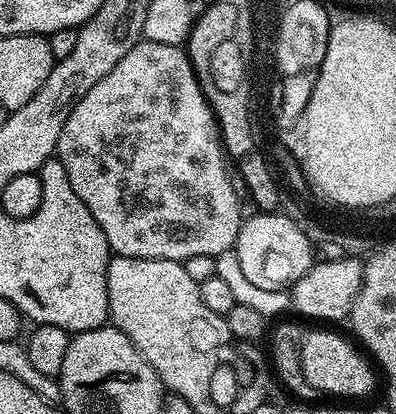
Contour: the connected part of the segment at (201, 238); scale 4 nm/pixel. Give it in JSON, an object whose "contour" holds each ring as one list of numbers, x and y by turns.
{"contour":[[141,39,134,45,129,51,129,55,125,55,125,59,121,59,121,63,117,63,117,67,113,67,113,71,109,71,109,75,97,79,97,83,93,83,93,87,89,87,89,91,85,91,82,99,71,108,69,119,65,119,65,127,59,136,57,159,61,163,61,167,65,167,65,175,69,175,69,184,72,185,73,191,77,191,77,199,81,199,81,203,85,203,85,207,89,207,93,219,97,219,97,227,101,227,112,254,121,257,140,257,141,259,161,259,162,261,184,263,191,256,216,258,221,255,221,251,234,249,241,224,241,201,229,185,227,178,229,165,225,160,223,143,219,140,219,127,215,123,211,104,201,91,199,80,195,77,191,66,191,60,180,46,153,43,146,39]]}

